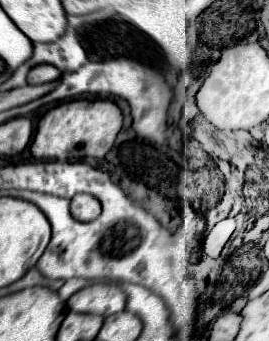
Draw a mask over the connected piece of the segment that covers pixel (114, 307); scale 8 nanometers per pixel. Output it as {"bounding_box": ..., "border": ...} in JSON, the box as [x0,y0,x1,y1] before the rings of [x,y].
{"bounding_box":[67,285,125,317],"border":[[[93,285],[77,291],[67,301],[67,307],[75,313],[97,313],[109,317],[125,309],[125,293],[115,285]]]}

